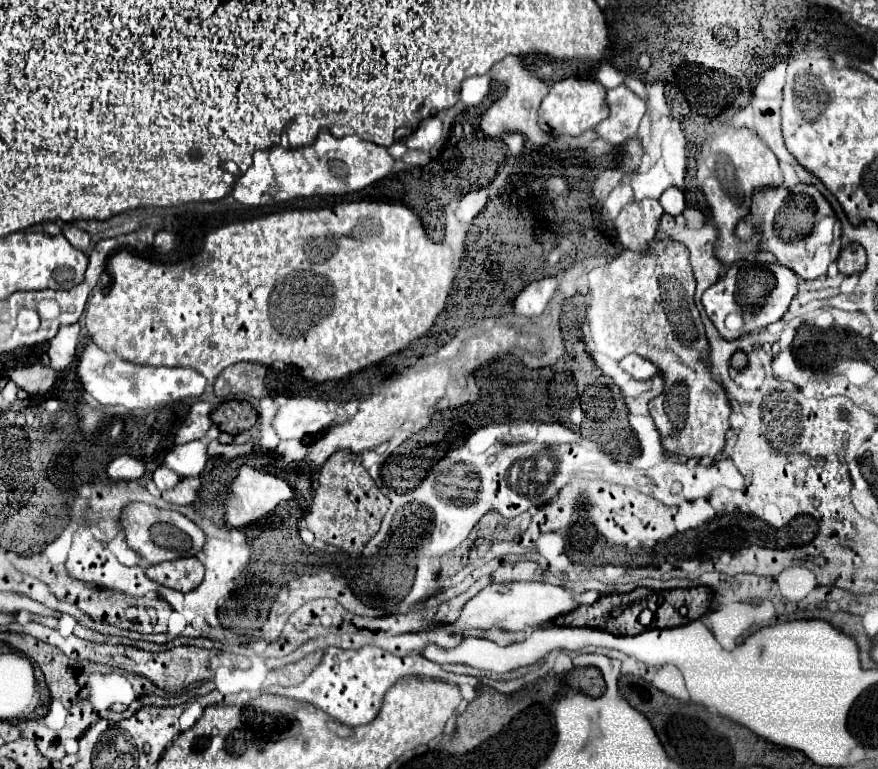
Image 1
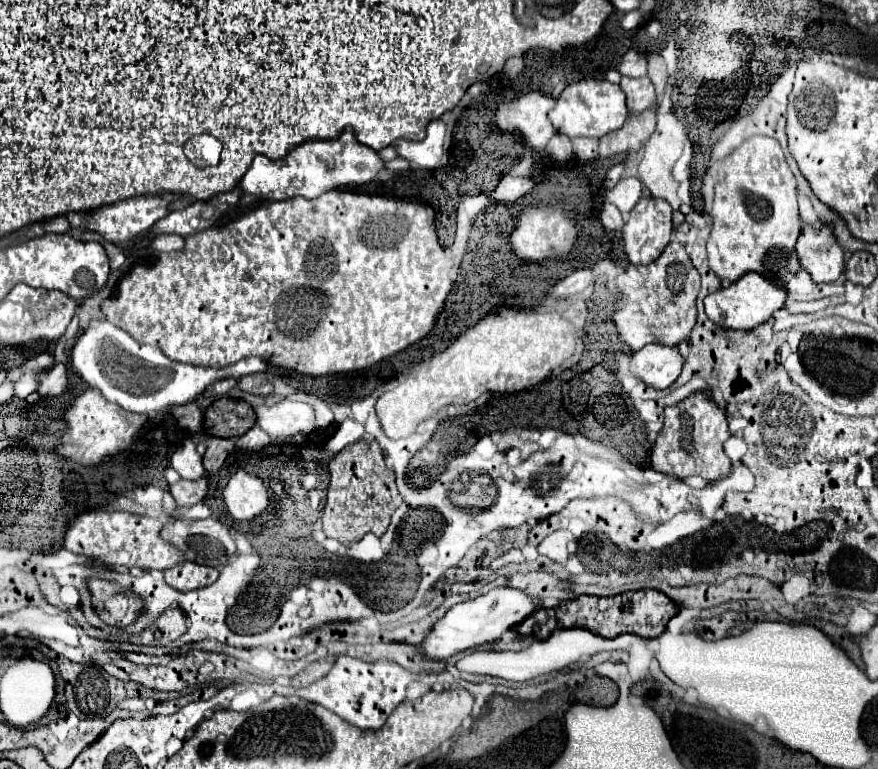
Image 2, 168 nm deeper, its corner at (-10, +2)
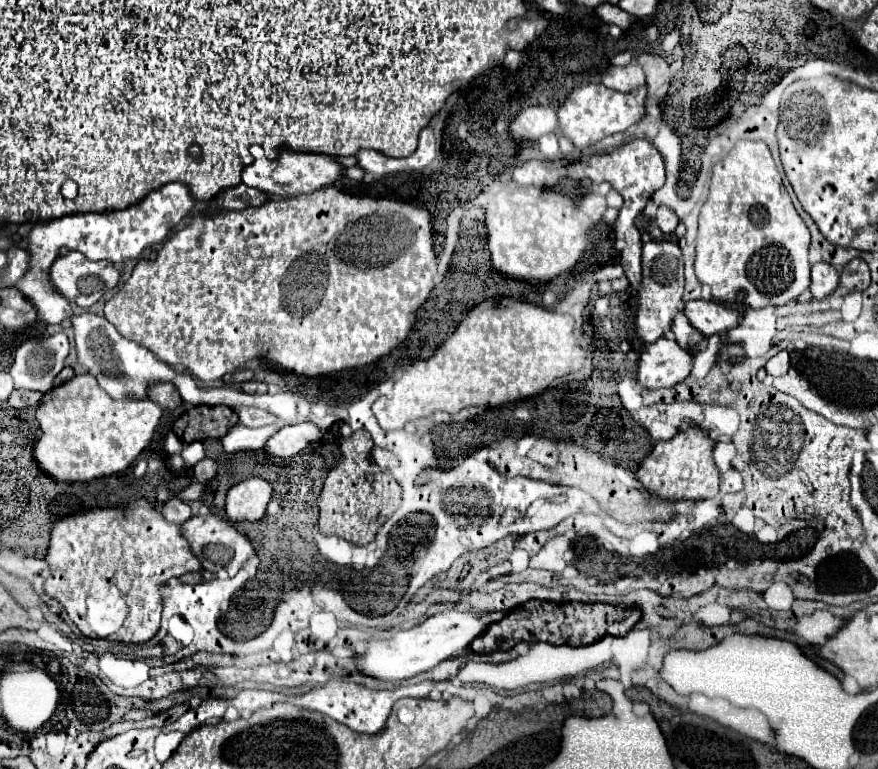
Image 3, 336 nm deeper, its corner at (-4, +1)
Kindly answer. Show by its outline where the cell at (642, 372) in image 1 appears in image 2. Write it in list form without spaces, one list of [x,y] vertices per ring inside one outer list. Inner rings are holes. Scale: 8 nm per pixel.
[[[646,345],[632,355],[630,369],[646,385],[654,389],[668,389],[680,375],[684,367],[684,357],[678,347],[666,345]]]

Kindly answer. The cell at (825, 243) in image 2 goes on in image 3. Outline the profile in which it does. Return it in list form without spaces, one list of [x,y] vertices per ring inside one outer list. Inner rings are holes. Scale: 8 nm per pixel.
[[[828,262],[812,264],[812,282],[810,282],[812,296],[818,300],[826,298],[838,286],[838,278],[840,274]]]

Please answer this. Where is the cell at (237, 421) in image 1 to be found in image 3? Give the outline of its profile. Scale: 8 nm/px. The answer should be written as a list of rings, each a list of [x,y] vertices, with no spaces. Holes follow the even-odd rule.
[[[194,406],[184,412],[176,424],[174,432],[182,442],[222,438],[232,426],[238,424],[238,414],[230,406]]]

